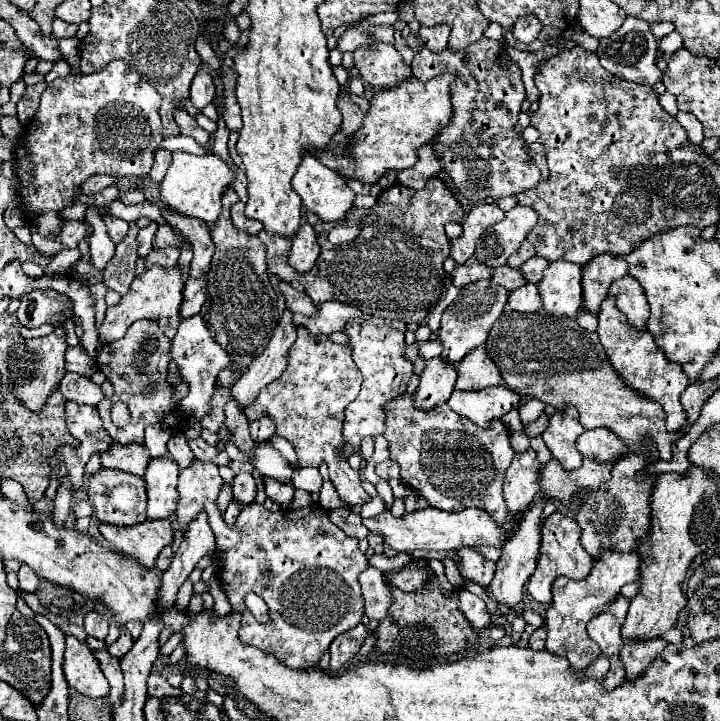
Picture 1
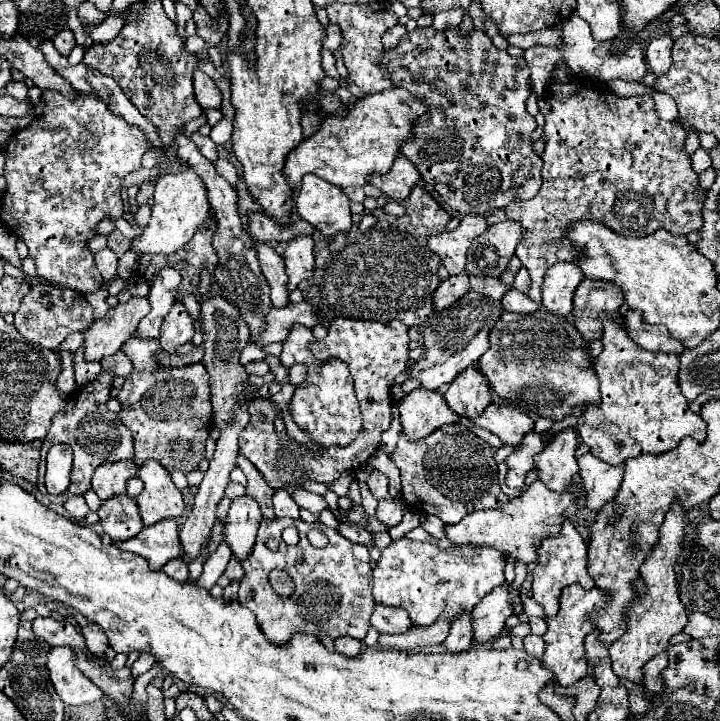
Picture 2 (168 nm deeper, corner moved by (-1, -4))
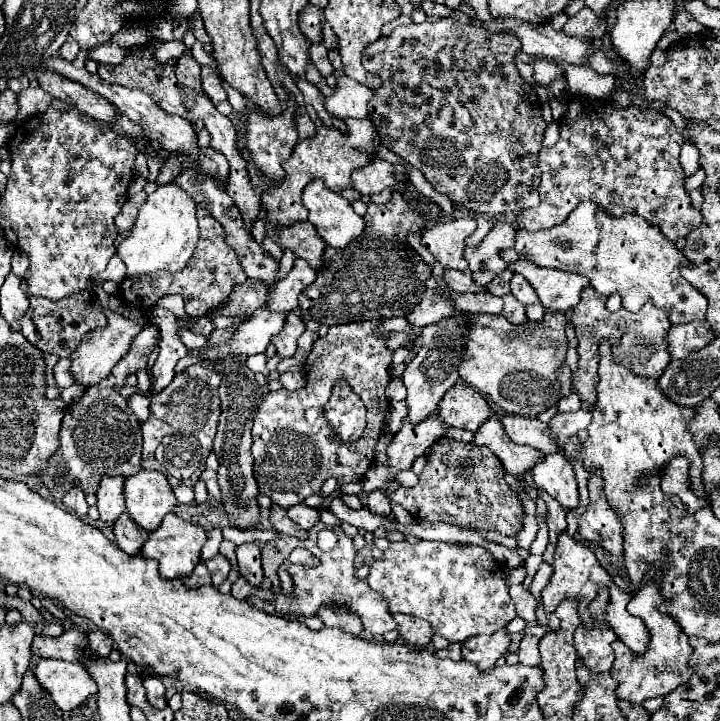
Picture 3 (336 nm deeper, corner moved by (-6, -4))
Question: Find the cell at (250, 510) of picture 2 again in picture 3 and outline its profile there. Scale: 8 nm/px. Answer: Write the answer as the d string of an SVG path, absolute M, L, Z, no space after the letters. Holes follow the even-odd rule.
M251 541L251 543L237 545L235 553L237 553L237 561L239 561L239 573L251 585L257 587L265 579L263 571L261 571L261 549L259 549L259 543Z

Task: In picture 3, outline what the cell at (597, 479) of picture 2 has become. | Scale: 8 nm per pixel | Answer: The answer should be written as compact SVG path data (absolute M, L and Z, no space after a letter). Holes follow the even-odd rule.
M599 475L589 477L589 509L579 519L579 533L603 545L613 555L621 555L623 551L623 523L619 513L613 505L607 503L605 491L603 491L603 479Z

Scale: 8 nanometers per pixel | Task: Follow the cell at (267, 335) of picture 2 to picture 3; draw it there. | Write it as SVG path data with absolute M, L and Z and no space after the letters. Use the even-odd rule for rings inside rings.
M259 307L251 315L249 321L239 325L235 337L229 343L205 349L201 353L201 357L213 361L215 357L223 357L223 355L229 355L229 353L243 353L243 355L265 353L271 339L281 333L285 319L287 319L287 313L271 311L269 307Z

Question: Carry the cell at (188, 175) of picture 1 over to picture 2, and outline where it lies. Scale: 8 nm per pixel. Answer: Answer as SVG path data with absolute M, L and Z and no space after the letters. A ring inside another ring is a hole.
M186 165L184 171L180 173L170 173L170 175L160 175L154 187L154 205L152 205L152 217L150 223L144 227L142 235L132 239L130 251L134 253L158 253L158 255L172 255L178 249L182 249L196 233L196 229L202 225L208 213L208 197L206 197L206 187L202 179L196 175L196 171Z

